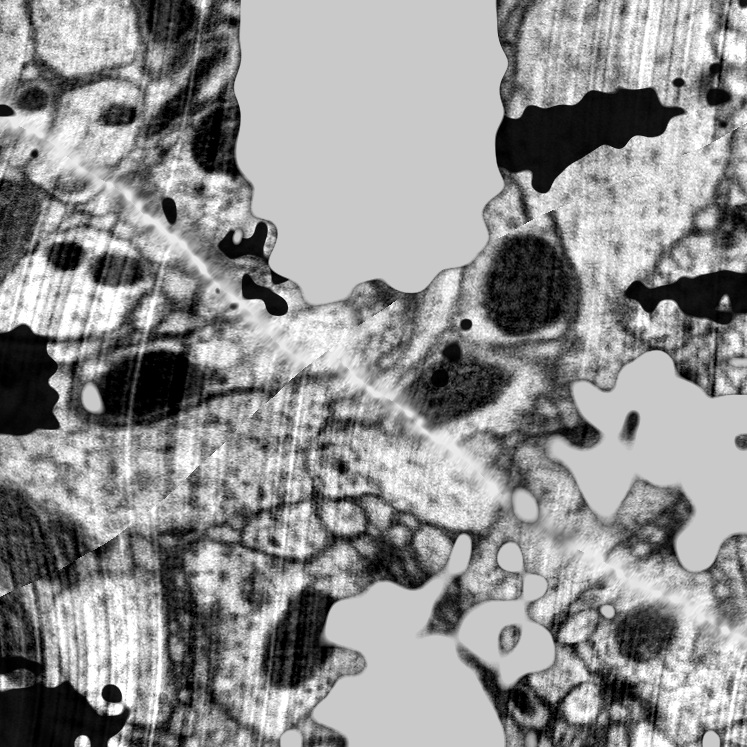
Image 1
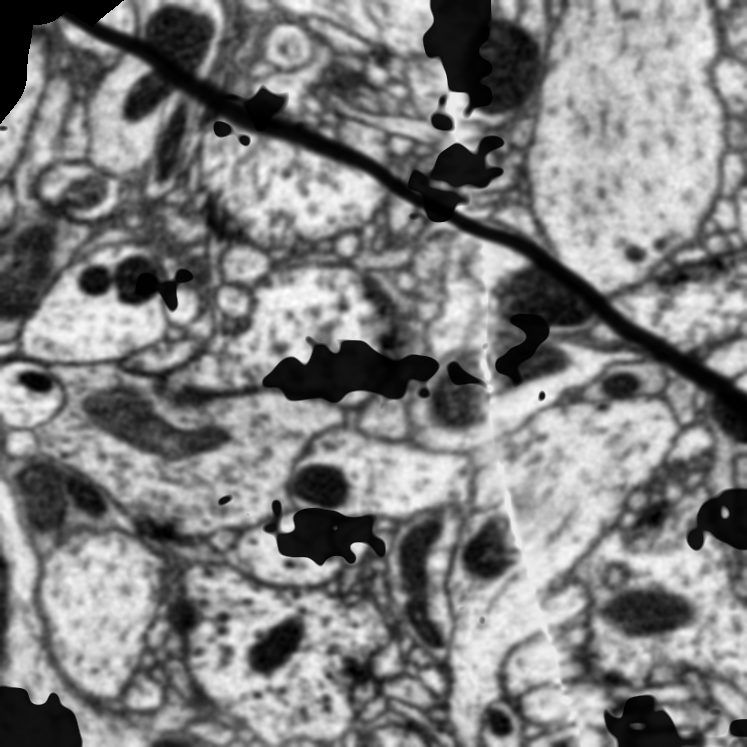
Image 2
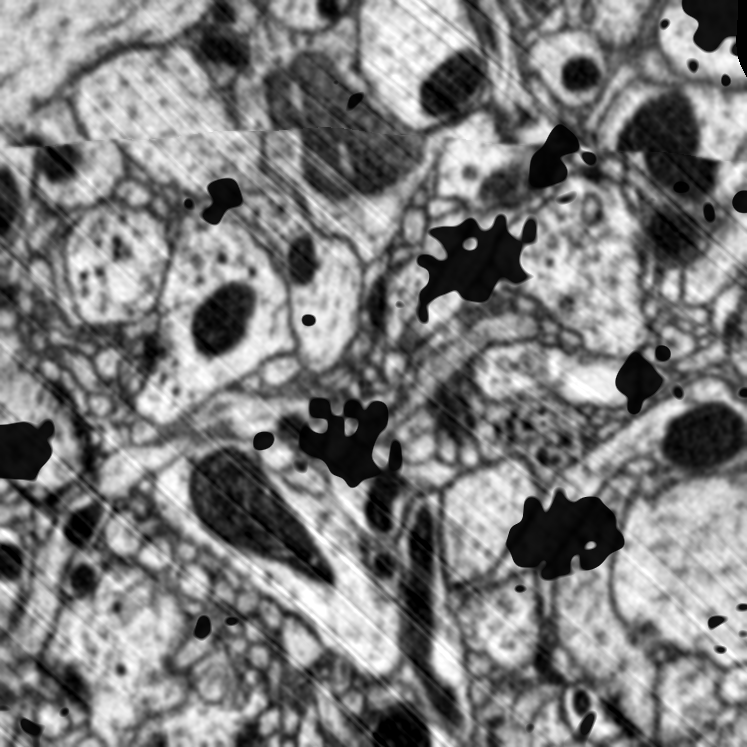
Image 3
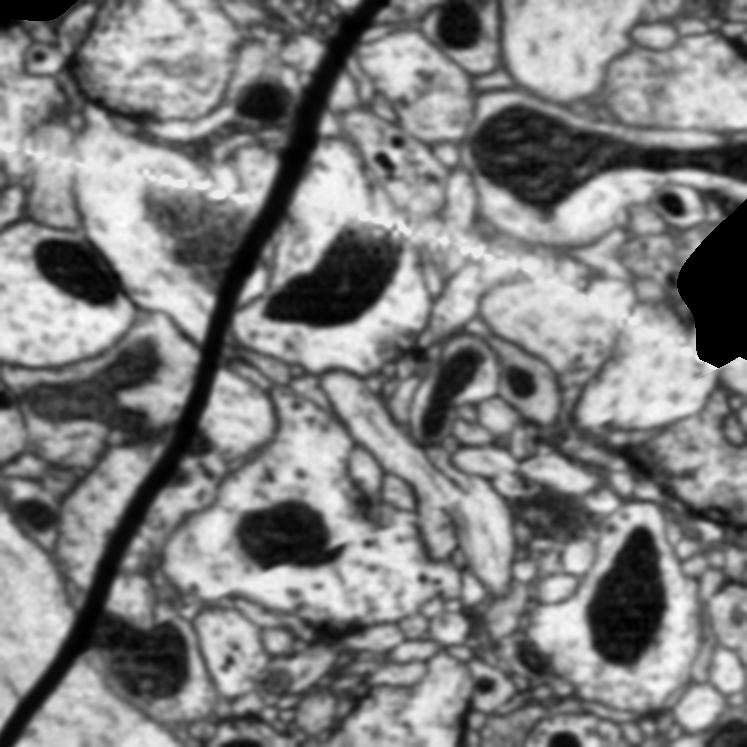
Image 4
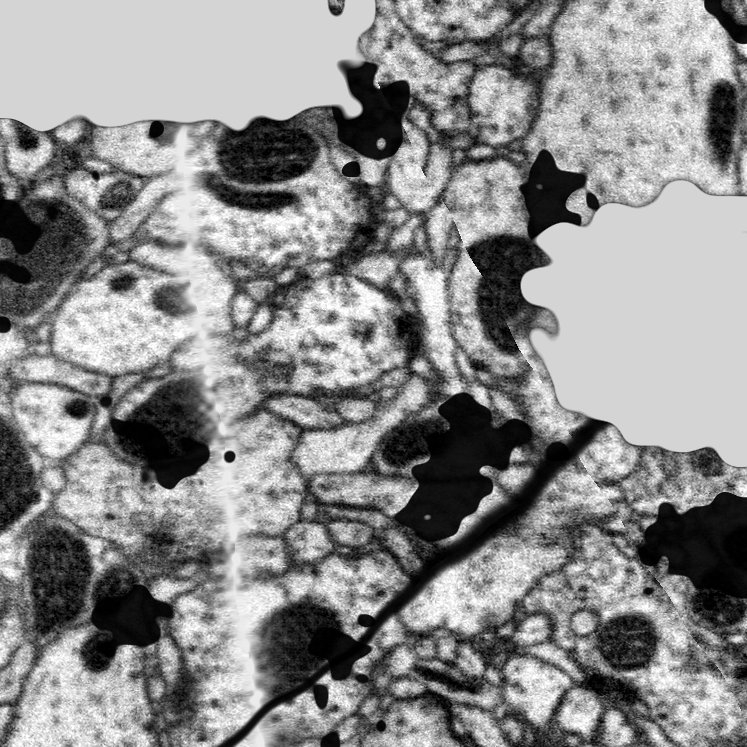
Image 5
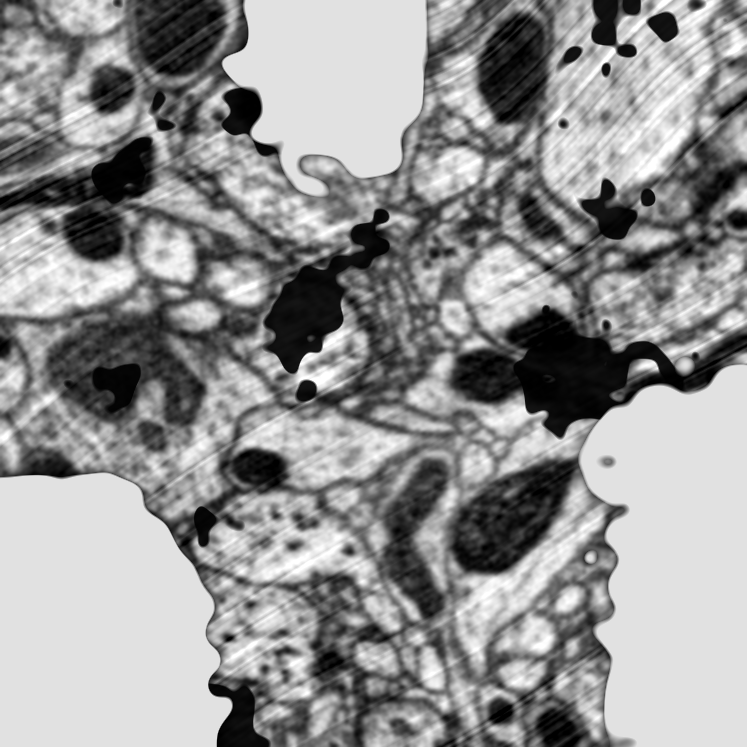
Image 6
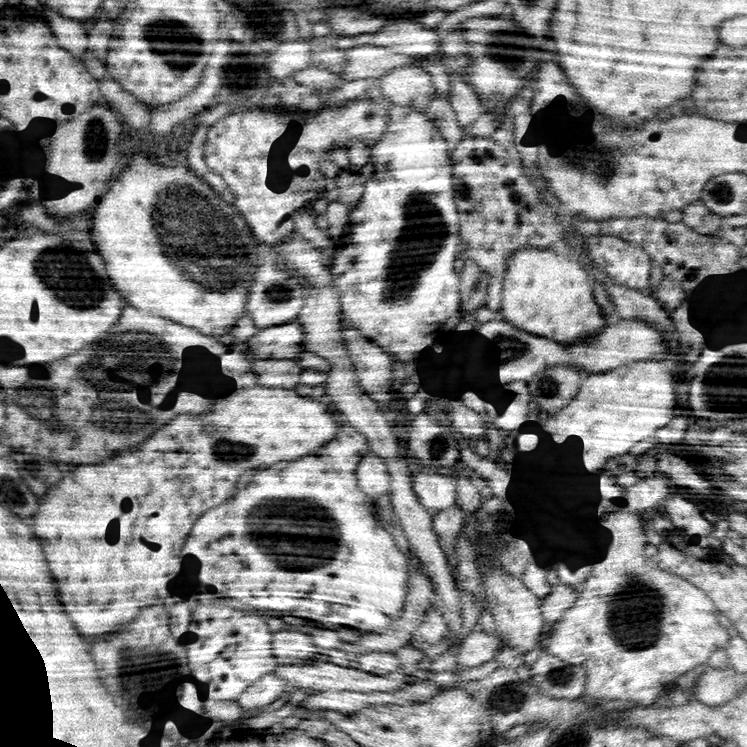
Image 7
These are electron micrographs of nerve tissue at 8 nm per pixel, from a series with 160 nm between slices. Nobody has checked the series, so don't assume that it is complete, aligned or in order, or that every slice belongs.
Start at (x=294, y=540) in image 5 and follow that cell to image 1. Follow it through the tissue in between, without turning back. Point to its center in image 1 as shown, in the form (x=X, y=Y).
(x=341, y=519)

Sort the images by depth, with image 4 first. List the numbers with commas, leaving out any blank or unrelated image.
4, 7, 3, 6, 2, 1, 5

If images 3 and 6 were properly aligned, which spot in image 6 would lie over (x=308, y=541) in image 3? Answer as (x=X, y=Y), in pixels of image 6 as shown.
(x=553, y=459)

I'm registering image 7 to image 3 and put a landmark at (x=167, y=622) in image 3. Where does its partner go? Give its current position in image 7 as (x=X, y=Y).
(x=616, y=606)

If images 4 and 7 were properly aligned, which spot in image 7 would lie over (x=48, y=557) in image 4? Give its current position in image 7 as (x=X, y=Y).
(x=31, y=545)

